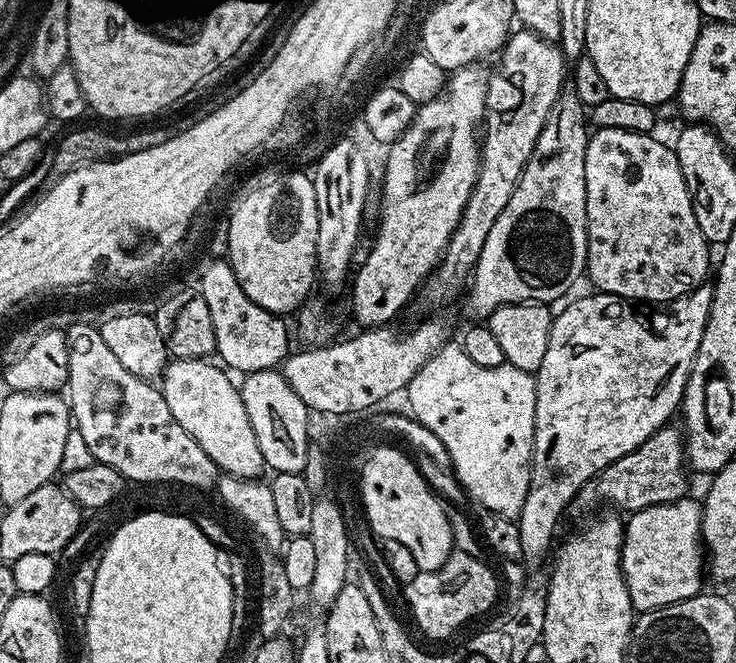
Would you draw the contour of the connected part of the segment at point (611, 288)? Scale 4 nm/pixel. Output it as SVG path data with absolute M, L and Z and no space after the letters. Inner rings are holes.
M596 128L588 137L588 145L586 146L586 218L588 219L588 266L586 269L587 279L592 279L592 288L601 292L609 292L615 296L620 296L624 300L631 300L633 302L643 302L645 304L666 304L670 300L676 300L679 296L684 296L688 292L693 292L695 288L700 287L705 283L710 276L710 268L708 272L708 251L710 245L708 239L702 234L702 230L698 230L698 218L694 218L694 210L690 202L690 194L686 186L686 178L682 178L682 166L678 166L678 158L676 157L675 147L663 144L660 140L655 140L656 136L646 133L631 132L628 129L620 128Z

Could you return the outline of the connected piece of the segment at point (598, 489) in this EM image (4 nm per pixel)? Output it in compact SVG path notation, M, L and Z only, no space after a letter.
M665 426L647 438L636 450L606 466L595 479L590 480L574 501L575 507L588 512L599 504L613 504L624 514L631 514L659 504L685 499L688 492L689 469L684 459L684 434L679 427Z

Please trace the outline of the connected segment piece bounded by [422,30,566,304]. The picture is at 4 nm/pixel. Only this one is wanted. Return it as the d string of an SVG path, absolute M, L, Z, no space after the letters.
M516 30L504 41L500 58L500 69L488 80L488 106L486 123L482 128L480 169L476 185L450 238L448 249L444 251L444 256L432 275L424 282L422 297L424 296L428 304L444 304L447 300L454 299L469 283L478 258L482 254L482 246L486 246L486 234L490 234L490 226L494 226L498 214L506 210L506 202L510 202L510 194L514 194L522 170L534 150L534 142L538 142L538 134L542 134L542 126L546 126L546 118L550 118L550 110L554 110L554 102L558 102L560 93L566 88L566 61L563 52L553 41L544 40L527 30Z

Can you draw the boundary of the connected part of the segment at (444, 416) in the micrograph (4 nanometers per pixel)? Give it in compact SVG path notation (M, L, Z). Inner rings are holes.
M449 342L440 348L414 374L408 383L406 397L412 407L411 415L427 430L433 431L446 446L451 460L451 471L460 488L479 507L489 508L503 516L516 518L530 487L532 443L534 442L534 406L536 405L536 377L526 370L518 370L508 363L497 368L478 366L466 358L459 343Z

